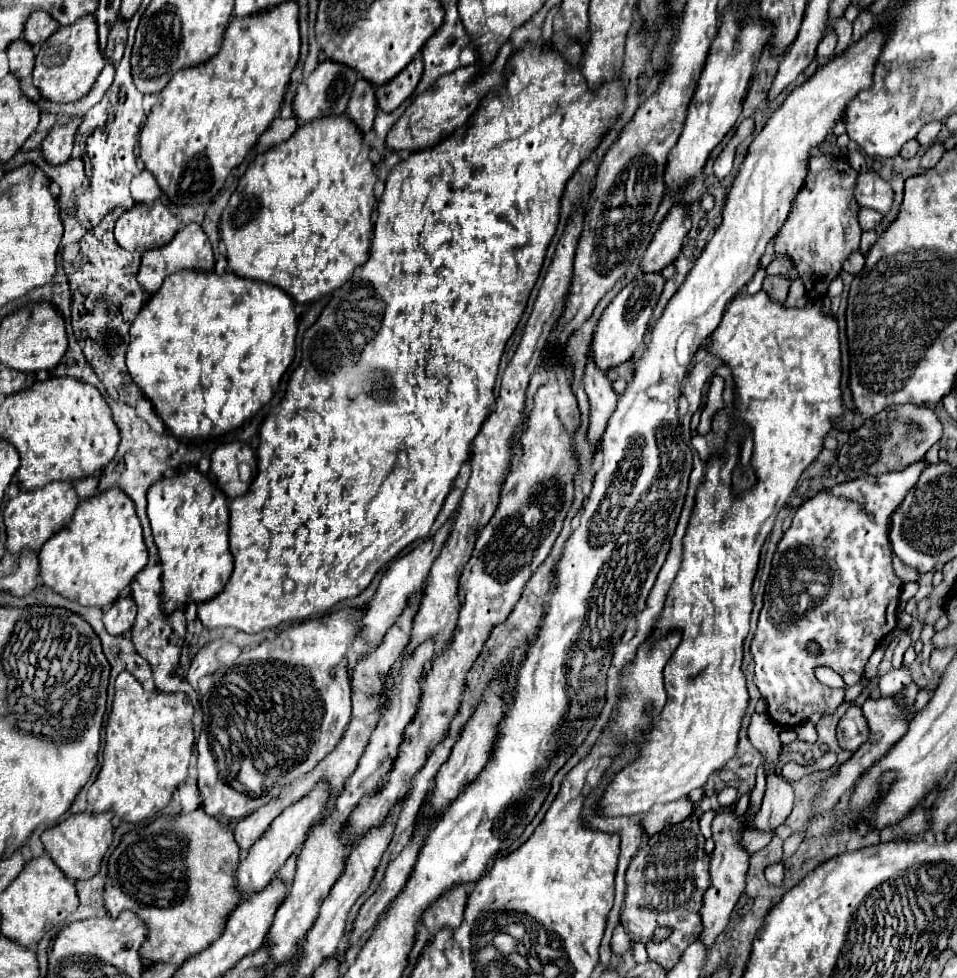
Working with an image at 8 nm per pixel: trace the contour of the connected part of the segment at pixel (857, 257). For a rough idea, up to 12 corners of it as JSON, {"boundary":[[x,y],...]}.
{"boundary":[[860,250],[852,252],[844,262],[844,270],[858,274],[864,266]]}

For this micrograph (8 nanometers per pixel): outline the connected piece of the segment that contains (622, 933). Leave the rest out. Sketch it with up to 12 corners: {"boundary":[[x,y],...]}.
{"boundary":[[618,924],[612,934],[612,952],[622,956],[630,950],[630,938]]}

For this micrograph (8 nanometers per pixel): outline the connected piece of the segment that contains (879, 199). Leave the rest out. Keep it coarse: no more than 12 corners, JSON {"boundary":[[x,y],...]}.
{"boundary":[[874,170],[858,174],[854,198],[860,206],[886,214],[890,184]]}

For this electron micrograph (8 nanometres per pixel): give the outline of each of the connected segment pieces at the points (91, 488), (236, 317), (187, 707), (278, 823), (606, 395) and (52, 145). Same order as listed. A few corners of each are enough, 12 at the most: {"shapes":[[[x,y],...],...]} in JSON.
{"shapes":[[[98,478],[74,482],[76,494],[82,500],[94,496]],[[176,272],[126,366],[168,434],[240,428],[294,360],[292,298]],[[116,678],[92,814],[136,824],[188,778],[184,694]],[[324,780],[288,806],[236,870],[242,896],[260,892],[324,812]],[[586,362],[584,386],[590,400],[588,444],[600,438],[616,408],[608,372]],[[82,116],[54,126],[40,150],[48,164],[68,160]]]}

